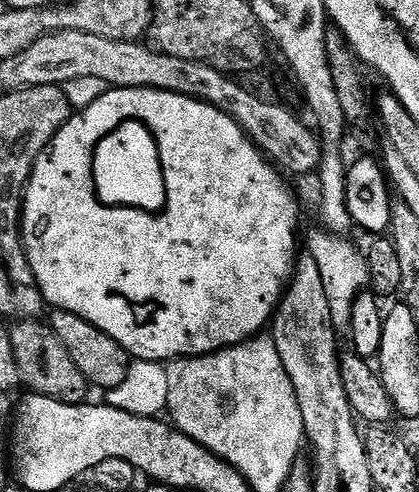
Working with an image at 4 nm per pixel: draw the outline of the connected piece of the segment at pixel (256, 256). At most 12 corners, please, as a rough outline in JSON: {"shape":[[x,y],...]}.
{"shape":[[111,88],[39,155],[44,301],[135,360],[272,323],[299,200],[212,104]]}

